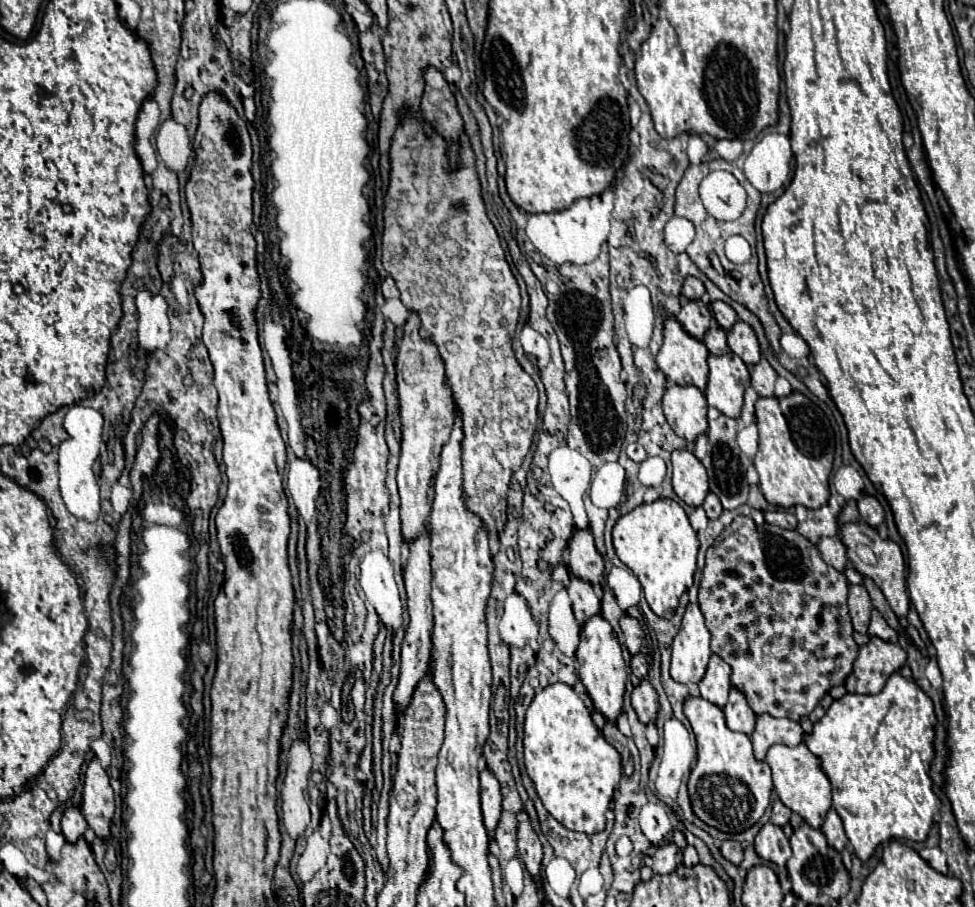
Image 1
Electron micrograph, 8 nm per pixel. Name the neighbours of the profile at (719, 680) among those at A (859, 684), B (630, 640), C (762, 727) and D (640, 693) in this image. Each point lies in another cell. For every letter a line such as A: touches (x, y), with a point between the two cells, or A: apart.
A: apart
B: apart
C: apart
D: apart

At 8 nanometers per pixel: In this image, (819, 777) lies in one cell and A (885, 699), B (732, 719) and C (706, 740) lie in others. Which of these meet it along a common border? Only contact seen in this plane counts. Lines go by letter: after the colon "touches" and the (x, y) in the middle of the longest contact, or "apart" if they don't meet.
A: touches (821, 770)
B: apart
C: touches (770, 772)

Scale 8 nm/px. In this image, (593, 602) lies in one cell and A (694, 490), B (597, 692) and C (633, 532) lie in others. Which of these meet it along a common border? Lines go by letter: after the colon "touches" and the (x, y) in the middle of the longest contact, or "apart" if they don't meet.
A: apart
B: touches (590, 618)
C: apart

